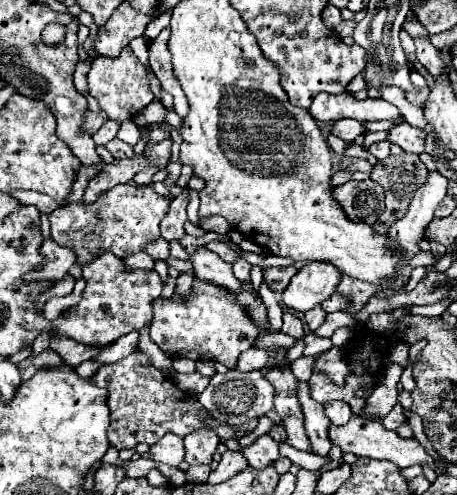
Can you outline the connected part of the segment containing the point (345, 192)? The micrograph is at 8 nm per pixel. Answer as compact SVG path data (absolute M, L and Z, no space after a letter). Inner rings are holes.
M372 179L348 181L332 191L346 217L356 223L372 225L384 213L384 189Z

